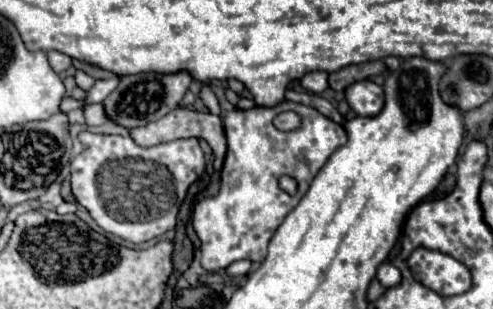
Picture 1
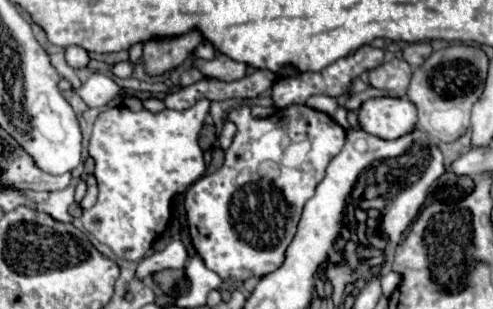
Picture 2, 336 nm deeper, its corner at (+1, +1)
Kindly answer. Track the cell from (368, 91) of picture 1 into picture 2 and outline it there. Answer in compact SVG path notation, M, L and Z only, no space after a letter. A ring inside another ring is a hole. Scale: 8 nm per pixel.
M376 97L358 109L360 127L380 139L398 139L416 129L416 107L408 99Z

